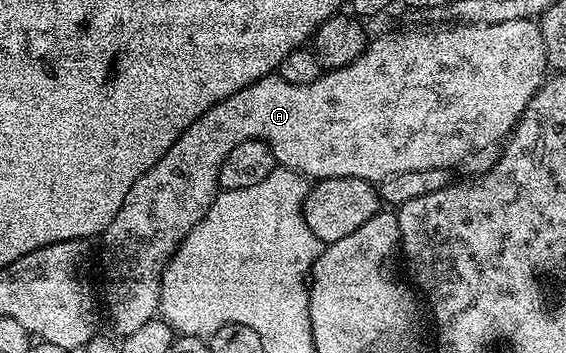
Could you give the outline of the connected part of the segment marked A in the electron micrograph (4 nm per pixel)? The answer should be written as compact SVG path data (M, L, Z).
M518 20L517 22L500 22L497 26L452 23L450 26L443 27L447 28L411 28L408 32L387 32L384 36L377 37L376 40L374 37L368 43L367 50L361 54L361 58L357 58L344 68L324 71L323 75L317 78L317 82L305 86L293 86L277 74L272 74L237 90L237 94L229 94L229 98L225 98L217 106L205 110L205 114L201 114L201 118L197 118L197 122L193 122L193 126L189 126L189 130L185 130L185 134L181 134L181 138L177 138L177 142L173 142L173 146L169 146L169 150L159 159L155 167L150 168L145 174L141 174L141 178L137 178L137 182L133 182L133 190L129 190L129 194L125 194L125 202L121 202L121 210L117 210L117 218L113 218L113 222L109 222L109 226L103 231L101 237L103 249L97 252L97 260L103 263L103 272L107 275L107 281L103 284L103 292L101 288L101 304L104 309L107 307L107 316L111 319L112 326L119 331L118 335L125 337L133 334L133 330L145 326L145 322L154 320L159 316L159 299L163 289L165 266L171 260L171 255L175 253L175 249L189 234L189 230L193 230L193 226L197 226L197 222L201 222L201 218L207 215L207 207L215 201L215 197L220 191L219 171L221 166L225 162L225 158L241 142L249 142L250 140L265 142L269 146L269 150L273 150L276 165L300 172L304 178L310 178L315 182L329 178L361 178L362 180L378 182L385 179L389 174L401 174L405 170L433 170L434 168L451 170L454 169L454 164L469 159L474 152L483 152L486 148L493 147L495 143L498 145L500 142L506 141L512 128L521 118L525 106L529 106L533 94L537 94L537 90L549 75L549 65L545 54L545 38L541 38L538 23L535 20Z

